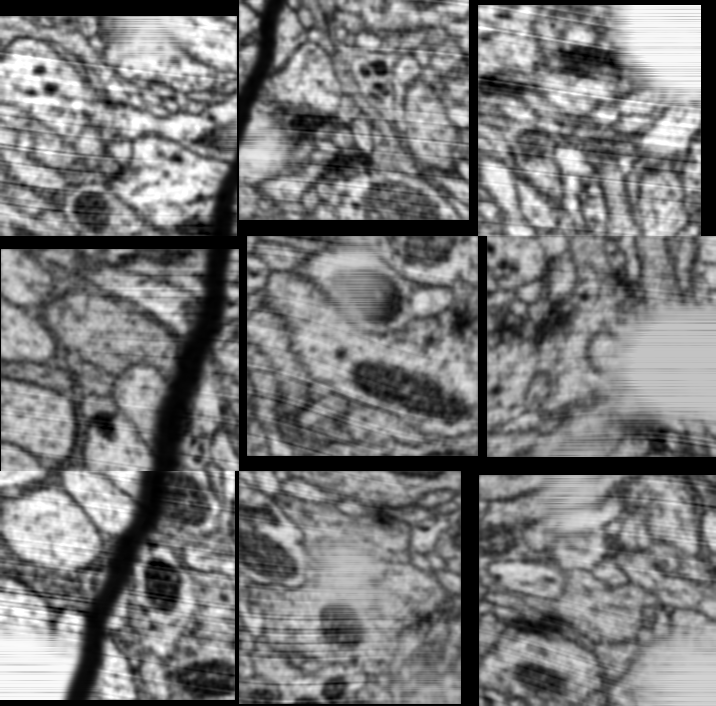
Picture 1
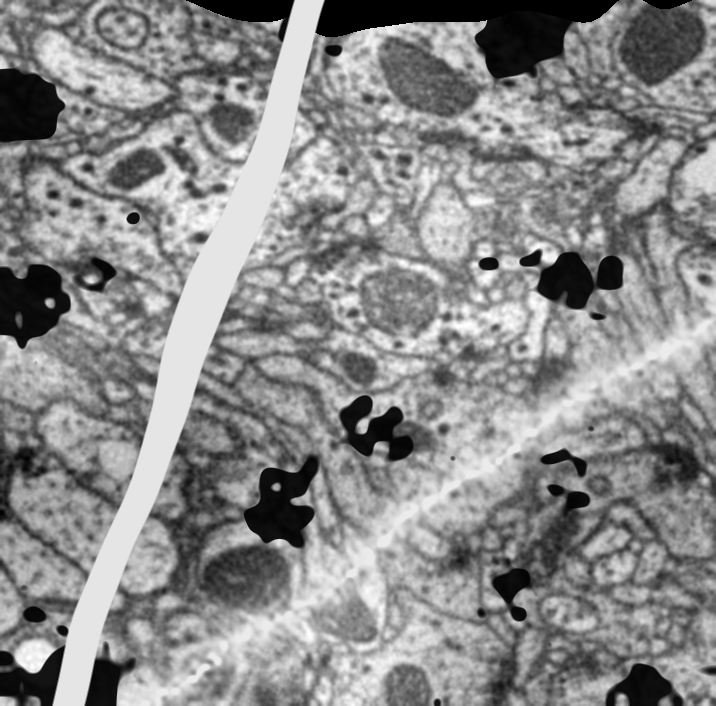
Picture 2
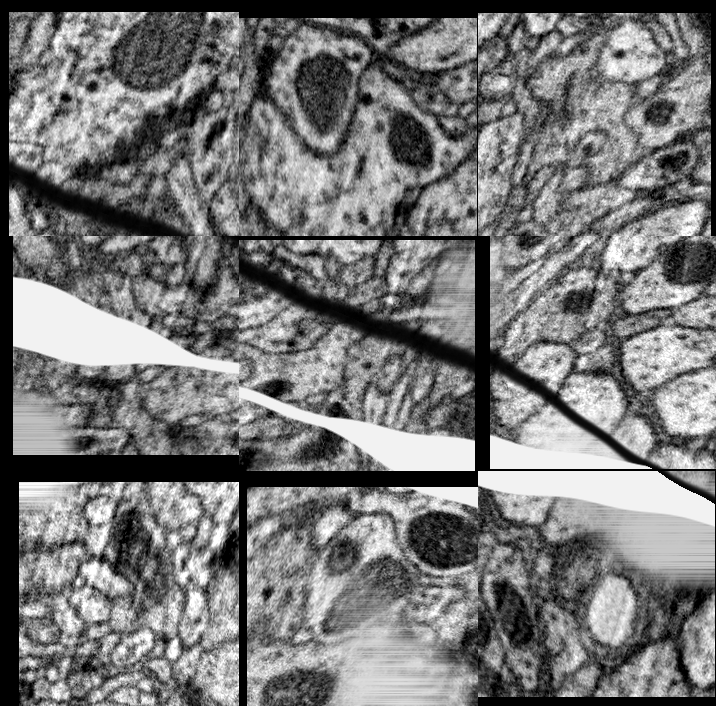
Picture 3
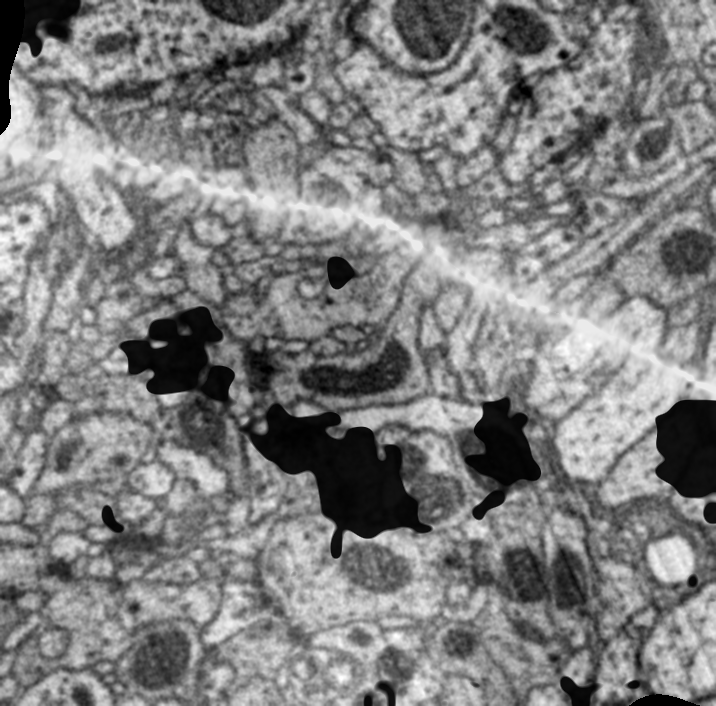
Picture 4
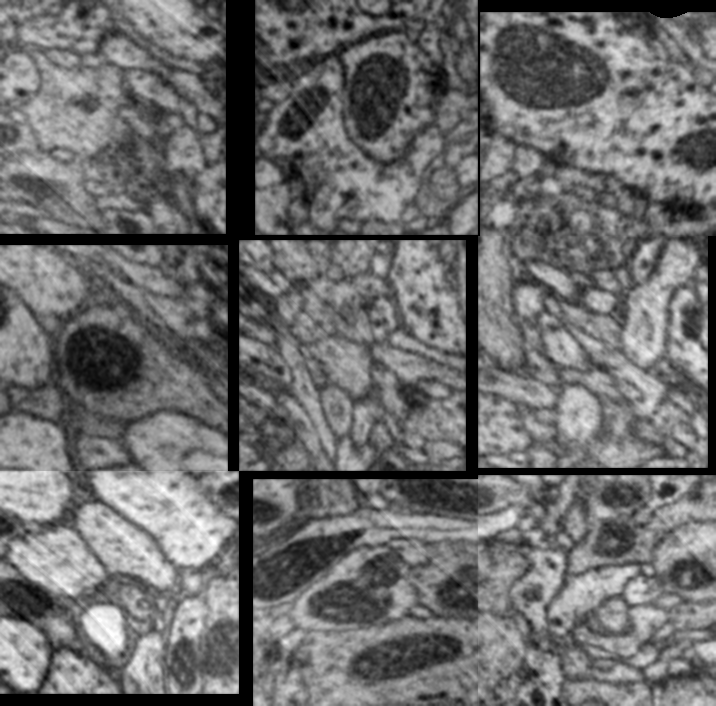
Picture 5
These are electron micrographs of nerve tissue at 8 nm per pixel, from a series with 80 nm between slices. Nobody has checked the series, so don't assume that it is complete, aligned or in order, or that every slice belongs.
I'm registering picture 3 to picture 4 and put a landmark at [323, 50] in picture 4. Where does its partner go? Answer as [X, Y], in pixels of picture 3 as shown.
[238, 114]

